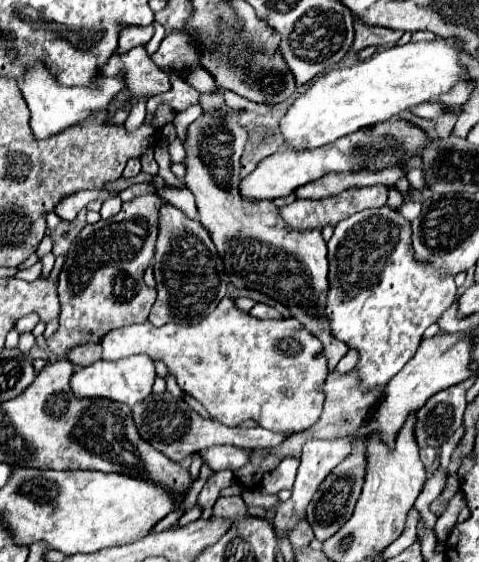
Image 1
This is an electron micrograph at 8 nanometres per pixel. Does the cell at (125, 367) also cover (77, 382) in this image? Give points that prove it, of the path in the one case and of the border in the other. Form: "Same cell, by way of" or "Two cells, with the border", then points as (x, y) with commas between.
Same cell, by way of (79, 382)

